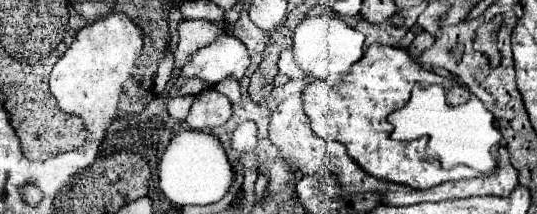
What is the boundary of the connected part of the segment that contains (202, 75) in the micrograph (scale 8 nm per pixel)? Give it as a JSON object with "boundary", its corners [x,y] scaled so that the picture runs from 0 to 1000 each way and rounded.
{"boundary":[[[408,159],[393,206],[356,252],[356,280],[337,318],[333,364],[371,364],[385,411],[397,411],[419,364],[449,374],[460,318],[464,243],[456,206],[430,159]]]}

